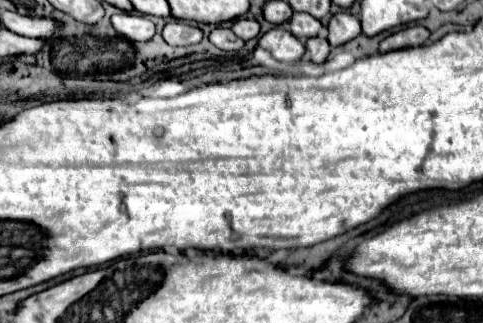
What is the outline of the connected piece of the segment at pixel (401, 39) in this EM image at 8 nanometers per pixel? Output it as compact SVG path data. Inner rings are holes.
M407 26L391 36L387 36L381 46L379 52L391 52L391 50L401 50L401 48L411 48L411 46L421 46L425 44L425 40L429 38L429 30L423 26Z

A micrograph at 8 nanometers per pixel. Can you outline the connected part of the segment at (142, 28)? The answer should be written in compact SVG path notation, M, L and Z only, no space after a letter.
M127 12L115 14L115 16L111 16L111 26L121 36L125 36L127 40L133 40L133 42L151 40L155 34L155 24L147 16L141 16L141 14L127 14Z

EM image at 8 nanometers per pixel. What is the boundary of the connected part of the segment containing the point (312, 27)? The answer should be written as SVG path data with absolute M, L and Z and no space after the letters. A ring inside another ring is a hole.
M293 12L293 16L289 18L287 26L289 26L289 30L291 30L297 38L307 40L307 38L311 38L311 36L317 36L317 32L319 32L319 28L321 28L321 22L319 22L317 18L313 18L313 16L309 16L309 14Z

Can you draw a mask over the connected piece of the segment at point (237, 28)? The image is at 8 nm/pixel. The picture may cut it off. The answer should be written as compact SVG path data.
M239 20L233 24L231 28L241 40L251 40L251 38L257 38L259 36L259 24L257 20Z

